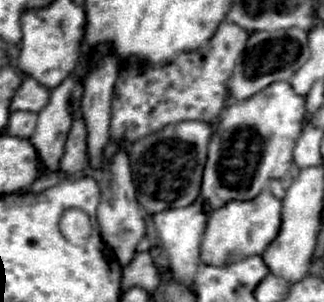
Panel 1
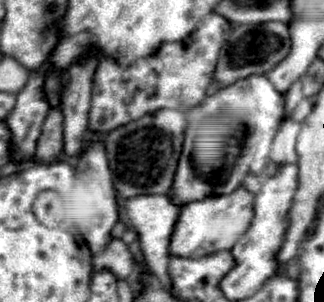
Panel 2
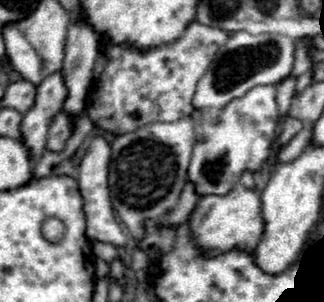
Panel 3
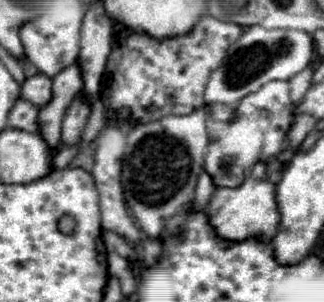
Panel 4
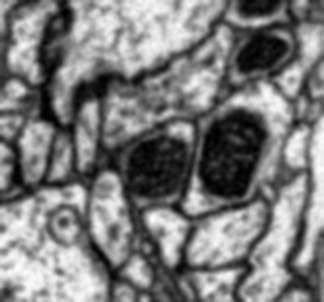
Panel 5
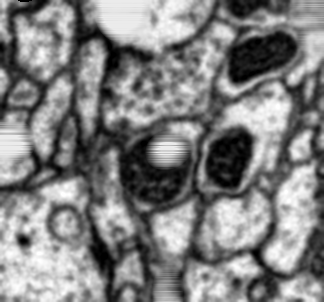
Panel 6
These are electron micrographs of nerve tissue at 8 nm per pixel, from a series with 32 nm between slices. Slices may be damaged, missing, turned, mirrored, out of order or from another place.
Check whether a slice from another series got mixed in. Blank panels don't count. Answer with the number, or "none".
none

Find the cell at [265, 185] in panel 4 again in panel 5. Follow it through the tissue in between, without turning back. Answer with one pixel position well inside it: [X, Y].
[222, 238]

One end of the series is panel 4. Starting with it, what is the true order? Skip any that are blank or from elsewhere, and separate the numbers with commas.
4, 3, 6, 1, 2, 5

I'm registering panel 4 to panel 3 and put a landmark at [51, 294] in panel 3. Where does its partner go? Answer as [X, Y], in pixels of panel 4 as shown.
[64, 289]

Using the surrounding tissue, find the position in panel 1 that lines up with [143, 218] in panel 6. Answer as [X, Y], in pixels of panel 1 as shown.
[153, 220]

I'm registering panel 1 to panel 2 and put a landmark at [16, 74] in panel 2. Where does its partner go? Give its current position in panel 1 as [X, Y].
[35, 94]

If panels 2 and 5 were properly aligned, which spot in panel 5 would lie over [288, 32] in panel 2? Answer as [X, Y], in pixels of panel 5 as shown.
[294, 36]

